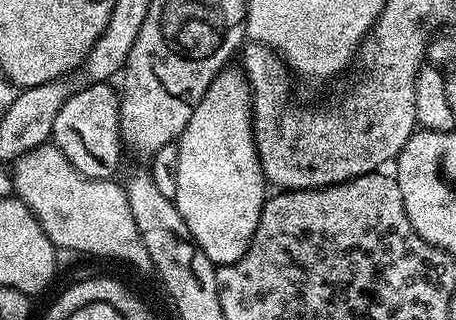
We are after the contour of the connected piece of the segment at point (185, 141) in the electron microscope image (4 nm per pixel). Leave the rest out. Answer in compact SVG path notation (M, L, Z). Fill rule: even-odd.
M229 65L218 73L218 77L214 77L214 81L210 81L210 89L206 89L202 101L198 101L198 105L186 125L186 129L180 134L176 148L178 149L178 193L174 202L178 213L182 213L182 221L186 221L186 229L190 229L192 239L200 246L202 253L206 253L206 257L210 257L212 263L223 265L238 261L246 253L246 249L254 237L254 229L258 229L258 221L260 220L260 214L264 208L264 200L266 198L266 190L264 191L266 180L264 172L260 170L256 142L254 141L254 129L252 128L252 90L246 81L243 71Z

